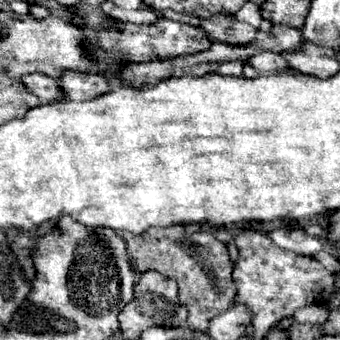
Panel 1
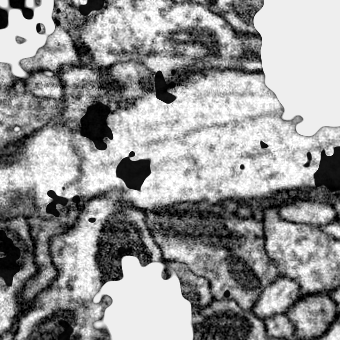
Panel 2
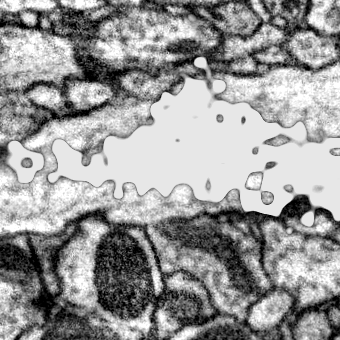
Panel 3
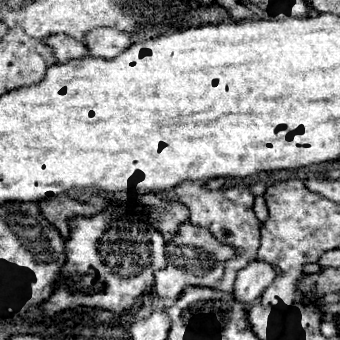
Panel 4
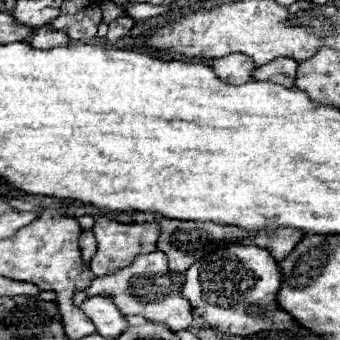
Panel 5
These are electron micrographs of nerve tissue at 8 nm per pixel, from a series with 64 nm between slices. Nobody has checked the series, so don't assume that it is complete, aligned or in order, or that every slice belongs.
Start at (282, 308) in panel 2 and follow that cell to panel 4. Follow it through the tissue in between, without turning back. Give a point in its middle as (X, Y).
(253, 282)

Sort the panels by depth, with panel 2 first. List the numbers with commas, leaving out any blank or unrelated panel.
2, 3, 1, 4, 5

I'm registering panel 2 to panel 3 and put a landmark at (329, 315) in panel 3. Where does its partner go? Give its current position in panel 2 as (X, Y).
(329, 309)

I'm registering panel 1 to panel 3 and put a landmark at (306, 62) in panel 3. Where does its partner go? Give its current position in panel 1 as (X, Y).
(296, 74)

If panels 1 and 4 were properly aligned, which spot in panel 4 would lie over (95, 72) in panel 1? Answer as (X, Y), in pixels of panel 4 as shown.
(110, 31)

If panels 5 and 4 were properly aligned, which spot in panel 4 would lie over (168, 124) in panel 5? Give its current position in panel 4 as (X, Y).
(180, 96)

